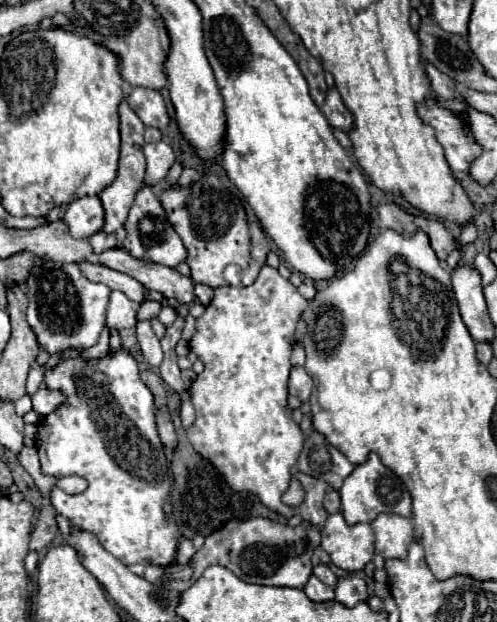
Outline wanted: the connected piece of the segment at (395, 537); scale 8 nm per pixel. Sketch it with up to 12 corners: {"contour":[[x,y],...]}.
{"contour":[[379,514],[371,522],[375,552],[405,558],[413,522],[399,514]]}

